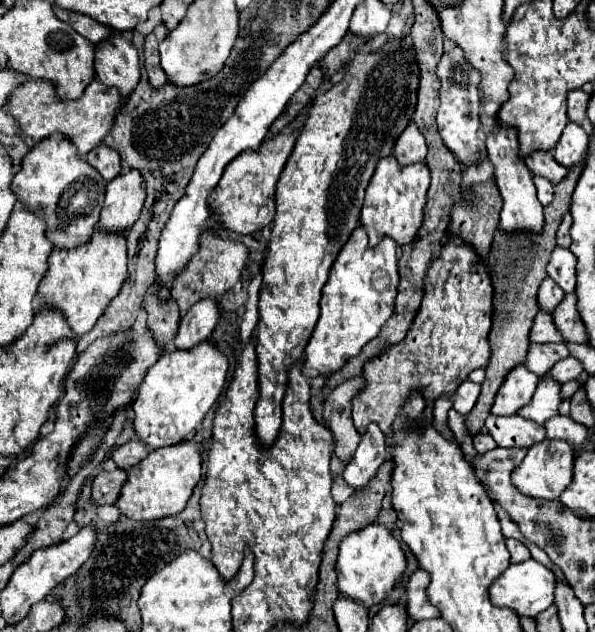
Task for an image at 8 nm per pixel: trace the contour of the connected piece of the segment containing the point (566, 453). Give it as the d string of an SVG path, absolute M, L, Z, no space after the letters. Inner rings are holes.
M544 439L528 449L524 461L512 471L512 485L528 497L534 499L558 499L560 493L572 483L572 467L574 467L574 451L564 441Z

